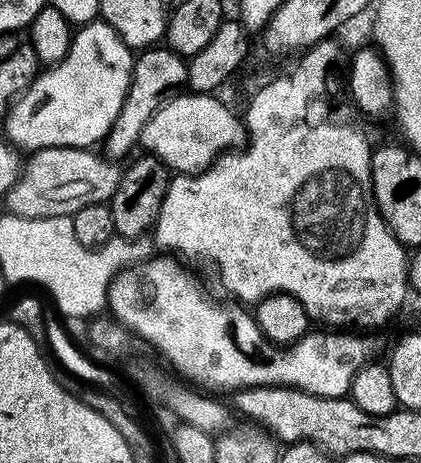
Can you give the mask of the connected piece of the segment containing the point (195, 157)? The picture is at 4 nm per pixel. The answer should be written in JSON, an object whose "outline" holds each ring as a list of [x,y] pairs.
{"outline":[[[177,94],[146,122],[140,144],[151,155],[164,161],[165,168],[176,174],[205,172],[216,163],[222,150],[240,150],[246,144],[245,121],[235,116],[226,105],[212,94]]]}

